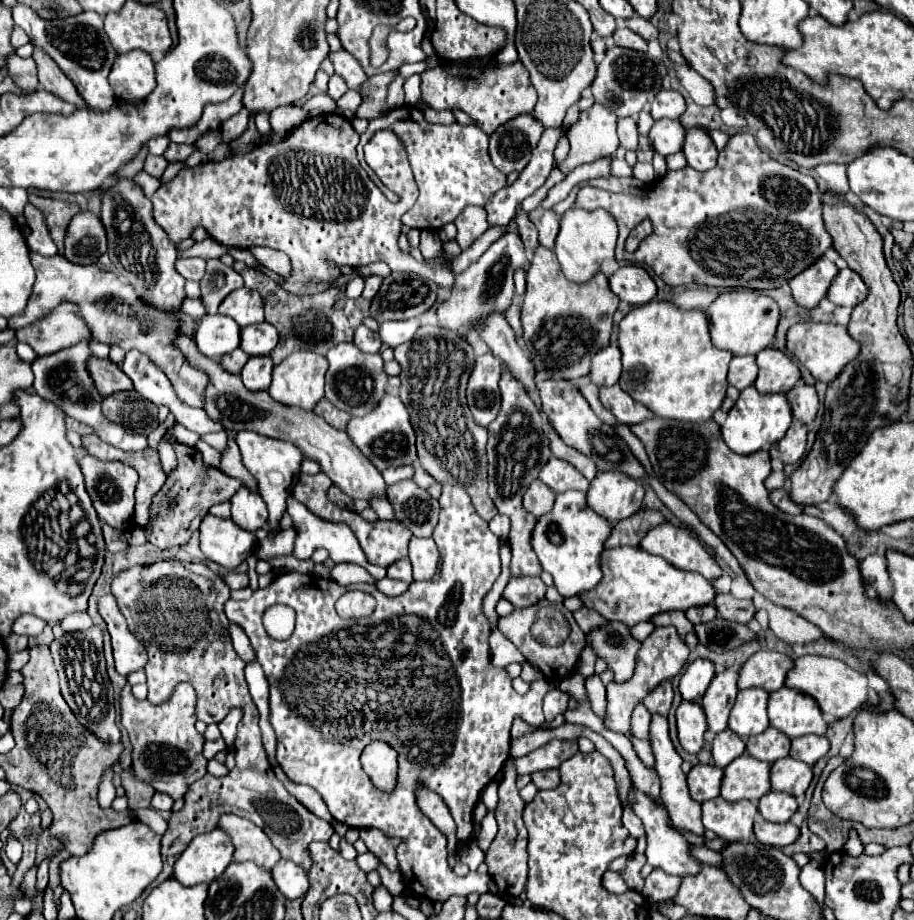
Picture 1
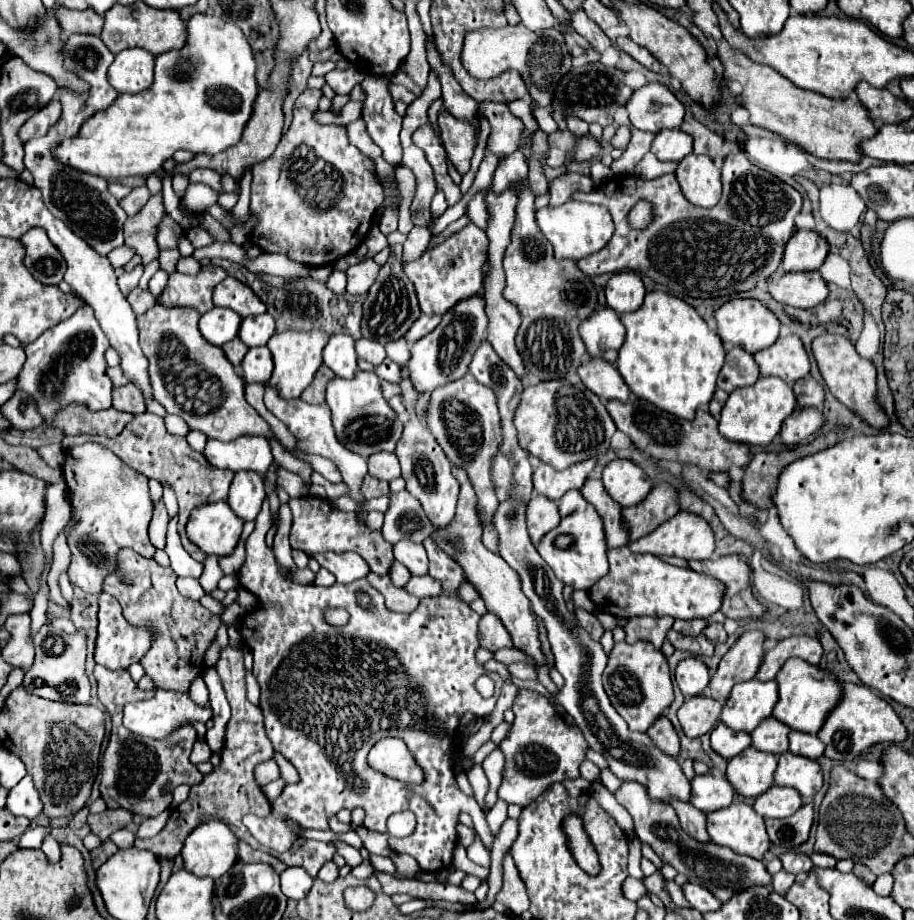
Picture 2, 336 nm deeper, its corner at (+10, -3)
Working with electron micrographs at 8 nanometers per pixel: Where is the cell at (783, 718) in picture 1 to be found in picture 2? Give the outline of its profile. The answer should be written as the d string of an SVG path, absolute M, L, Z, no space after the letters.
M790 658L782 670L776 676L778 688L780 688L780 698L778 704L774 706L772 716L790 726L792 730L808 732L808 734L818 734L818 730L824 726L830 710L838 706L842 700L842 682L828 670L808 664L802 658Z

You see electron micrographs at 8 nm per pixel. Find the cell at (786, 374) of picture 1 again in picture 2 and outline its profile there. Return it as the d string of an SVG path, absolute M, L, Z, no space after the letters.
M796 334L778 338L770 348L754 354L762 376L778 376L788 384L804 378L810 372L810 358Z

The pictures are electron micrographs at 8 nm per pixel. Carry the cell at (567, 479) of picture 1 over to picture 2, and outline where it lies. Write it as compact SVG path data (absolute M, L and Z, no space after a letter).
M594 458L578 462L576 466L570 466L570 468L562 470L562 472L554 470L548 464L540 464L534 470L534 474L532 474L534 490L538 494L542 494L542 496L546 496L546 498L550 498L554 502L558 502L568 490L582 488L594 466L596 466Z

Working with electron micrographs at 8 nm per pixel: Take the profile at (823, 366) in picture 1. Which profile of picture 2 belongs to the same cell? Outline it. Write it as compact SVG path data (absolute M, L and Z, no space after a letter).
M826 334L826 336L816 338L812 348L814 348L814 356L816 356L820 374L826 382L828 390L844 406L848 406L856 416L862 416L860 420L864 420L870 428L876 428L876 430L888 428L890 418L886 416L884 408L876 400L878 388L876 388L876 368L874 368L874 364L870 360L864 360L856 352L854 344L848 338L842 338L842 336L836 336L836 334Z

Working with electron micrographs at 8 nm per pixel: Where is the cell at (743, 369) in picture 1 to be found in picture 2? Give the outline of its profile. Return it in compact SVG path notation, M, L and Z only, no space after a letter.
M734 346L726 354L726 362L718 374L718 388L732 392L742 386L752 386L758 380L758 376L758 364L754 362L752 354Z

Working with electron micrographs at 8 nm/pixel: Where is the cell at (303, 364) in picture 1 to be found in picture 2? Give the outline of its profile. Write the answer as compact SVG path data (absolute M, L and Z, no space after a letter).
M286 330L286 332L276 332L274 338L270 338L268 348L274 356L274 372L270 378L270 384L278 388L280 396L290 400L298 398L302 390L312 382L316 370L322 364L322 348L328 342L328 334L322 330L310 330L310 332L298 332L298 330Z

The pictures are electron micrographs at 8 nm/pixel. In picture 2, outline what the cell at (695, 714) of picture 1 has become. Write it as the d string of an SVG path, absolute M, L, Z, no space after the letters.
M694 696L678 710L678 720L688 738L698 738L714 728L720 720L722 704L708 696Z

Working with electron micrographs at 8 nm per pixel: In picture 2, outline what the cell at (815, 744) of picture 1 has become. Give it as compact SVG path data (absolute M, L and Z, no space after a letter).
M792 730L790 732L790 752L816 760L816 758L820 758L824 754L824 744L812 734Z

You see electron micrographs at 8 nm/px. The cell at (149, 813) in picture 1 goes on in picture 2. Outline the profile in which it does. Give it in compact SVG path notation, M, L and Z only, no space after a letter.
M122 828L122 830L114 832L114 834L110 836L110 840L112 840L112 842L118 846L118 848L130 848L130 846L134 844L134 834L132 834L130 830Z

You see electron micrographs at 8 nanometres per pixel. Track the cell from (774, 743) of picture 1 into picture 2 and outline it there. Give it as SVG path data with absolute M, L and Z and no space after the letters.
M770 716L762 720L752 732L752 746L772 754L784 754L788 752L788 732L790 728Z

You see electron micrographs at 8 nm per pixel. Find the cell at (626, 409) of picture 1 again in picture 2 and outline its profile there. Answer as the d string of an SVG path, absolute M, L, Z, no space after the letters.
M590 358L582 362L578 368L578 376L588 390L600 396L604 402L620 400L626 402L630 396L630 388L618 374L618 368L610 362L602 362L600 358Z

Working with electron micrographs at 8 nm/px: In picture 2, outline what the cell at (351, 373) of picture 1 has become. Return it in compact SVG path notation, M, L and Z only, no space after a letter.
M334 334L324 346L324 364L340 378L352 378L358 372L354 338L350 334Z

